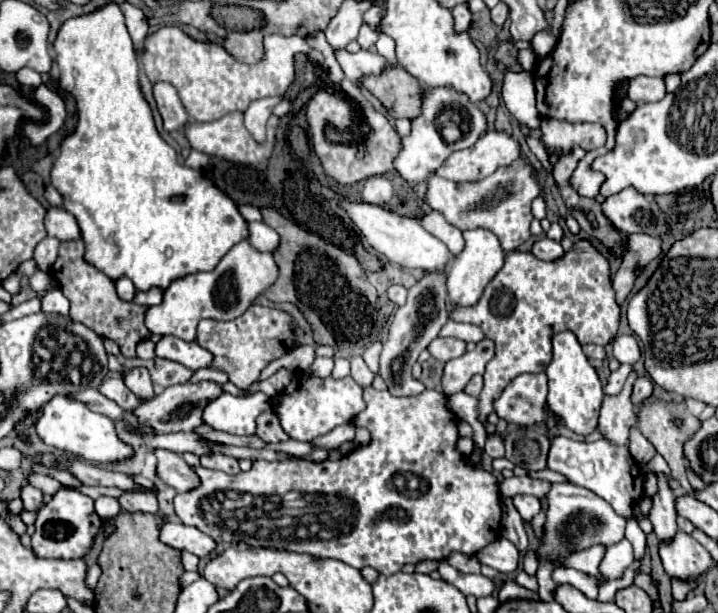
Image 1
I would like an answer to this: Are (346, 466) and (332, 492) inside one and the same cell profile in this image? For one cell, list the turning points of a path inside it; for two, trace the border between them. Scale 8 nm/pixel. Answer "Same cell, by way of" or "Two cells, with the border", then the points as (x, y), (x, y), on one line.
Same cell, by way of (341, 479)

